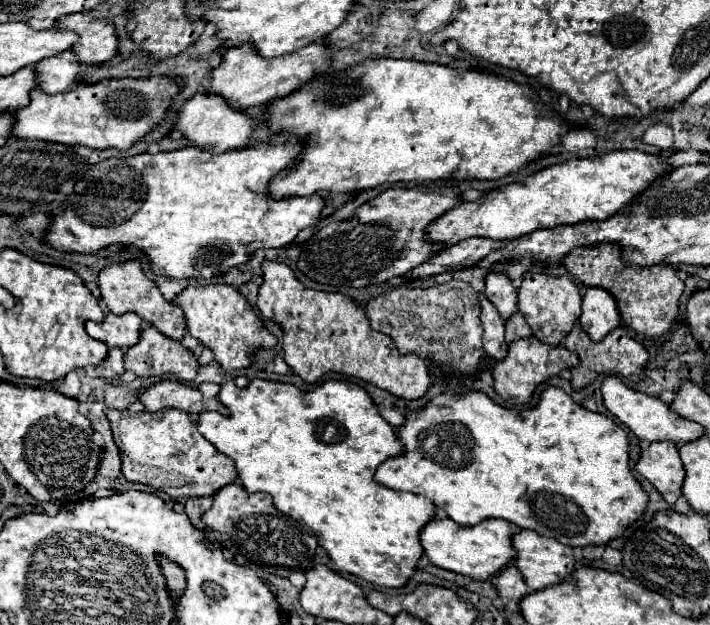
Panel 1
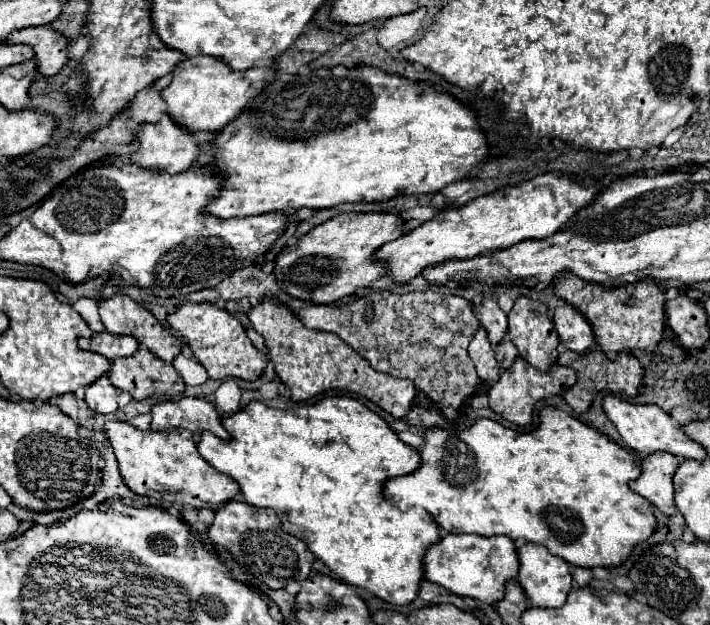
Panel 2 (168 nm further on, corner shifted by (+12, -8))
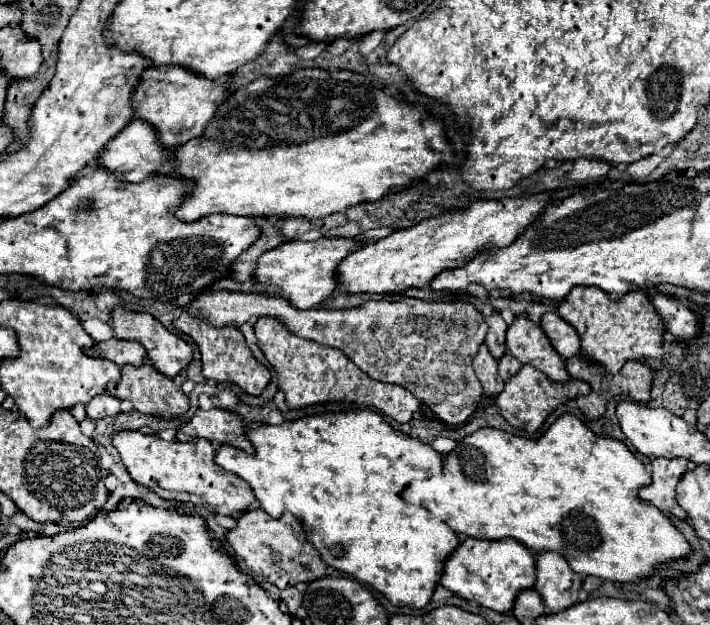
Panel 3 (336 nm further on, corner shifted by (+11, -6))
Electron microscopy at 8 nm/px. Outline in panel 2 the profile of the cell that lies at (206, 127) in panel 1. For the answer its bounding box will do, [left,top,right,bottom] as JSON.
[132,115,200,173]

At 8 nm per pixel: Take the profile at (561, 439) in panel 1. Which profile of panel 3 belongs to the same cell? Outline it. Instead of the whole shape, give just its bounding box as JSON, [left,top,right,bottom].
[403,415,691,583]

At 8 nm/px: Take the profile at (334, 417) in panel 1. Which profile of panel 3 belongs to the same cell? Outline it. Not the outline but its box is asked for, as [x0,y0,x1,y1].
[215,411,459,609]

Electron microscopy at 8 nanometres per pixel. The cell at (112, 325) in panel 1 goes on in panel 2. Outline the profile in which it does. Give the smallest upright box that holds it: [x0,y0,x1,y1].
[78,331,138,361]

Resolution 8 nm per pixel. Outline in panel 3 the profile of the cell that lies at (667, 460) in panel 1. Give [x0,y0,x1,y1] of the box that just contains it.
[639,457,689,519]

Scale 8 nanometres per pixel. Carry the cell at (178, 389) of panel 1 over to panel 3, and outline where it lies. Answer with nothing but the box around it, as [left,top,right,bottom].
[177,407,255,455]

